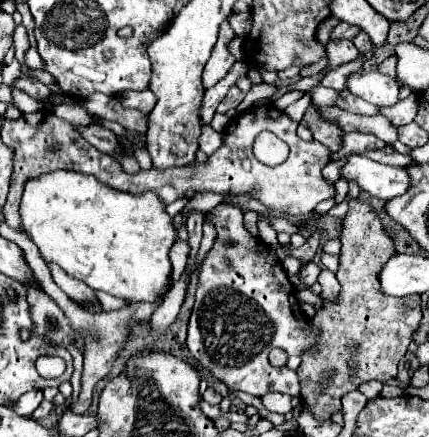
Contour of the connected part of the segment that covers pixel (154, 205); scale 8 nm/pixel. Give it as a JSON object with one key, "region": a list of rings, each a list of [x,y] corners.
{"region":[[[53,170],[39,178],[25,182],[21,206],[21,228],[31,242],[37,244],[47,264],[59,264],[69,276],[85,282],[87,286],[107,292],[129,302],[153,302],[169,288],[171,264],[169,248],[177,238],[171,218],[165,212],[165,204],[155,198],[153,192],[141,196],[113,190],[101,184],[95,176],[79,174],[71,170]]]}

